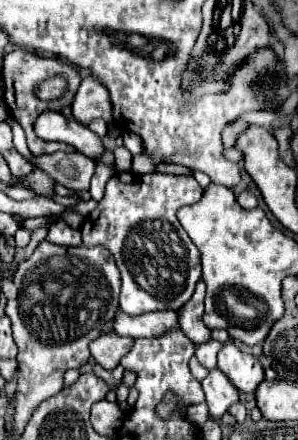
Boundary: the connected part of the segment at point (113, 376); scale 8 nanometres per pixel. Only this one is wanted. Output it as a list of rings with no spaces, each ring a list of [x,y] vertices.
[[[95,364],[93,366],[93,372],[100,378],[103,378],[109,386],[113,386],[115,382],[119,382],[121,378],[123,378],[123,368],[121,366],[117,366],[117,368],[113,368],[113,370],[105,370],[105,368],[101,368],[99,364]]]

